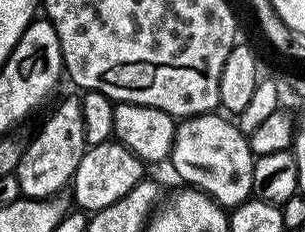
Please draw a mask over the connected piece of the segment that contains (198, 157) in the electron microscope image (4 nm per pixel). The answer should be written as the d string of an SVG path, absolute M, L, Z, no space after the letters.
M217 112L202 113L198 117L179 120L168 161L174 164L175 171L186 180L183 182L187 186L209 193L223 207L233 207L251 200L255 156L247 134L233 120L218 116Z

